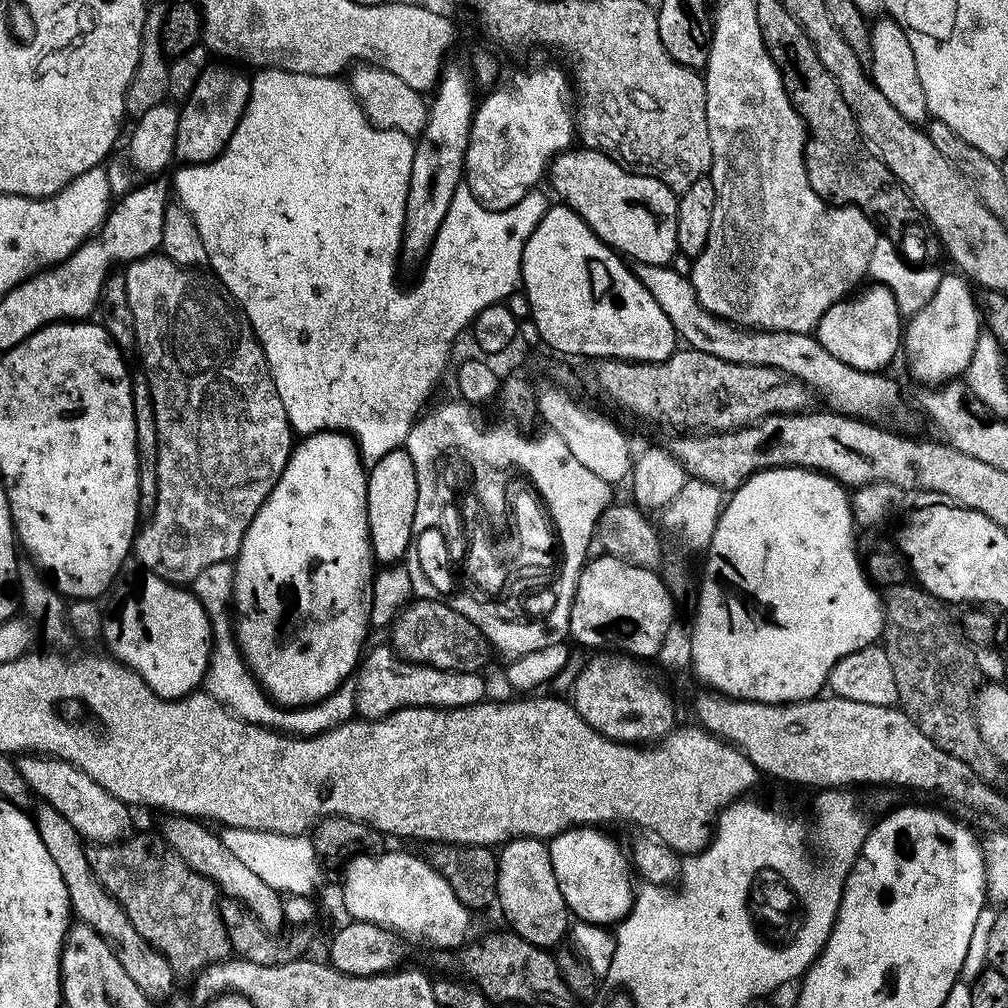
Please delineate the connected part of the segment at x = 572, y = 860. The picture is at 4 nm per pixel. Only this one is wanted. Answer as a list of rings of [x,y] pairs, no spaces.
[[[573,826],[551,837],[547,848],[569,913],[585,924],[612,926],[632,911],[634,864],[604,832],[596,826]]]

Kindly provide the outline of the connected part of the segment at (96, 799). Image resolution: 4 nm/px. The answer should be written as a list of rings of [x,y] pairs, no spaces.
[[[24,754],[16,760],[22,778],[26,778],[28,787],[45,803],[52,805],[59,814],[65,816],[66,821],[80,832],[85,841],[116,842],[125,835],[124,812],[126,805],[110,790],[103,788],[90,774],[86,774],[78,766],[60,760],[56,756],[43,754]]]

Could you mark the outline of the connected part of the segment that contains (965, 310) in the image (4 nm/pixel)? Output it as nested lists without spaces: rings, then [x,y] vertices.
[[[941,275],[938,290],[922,310],[907,321],[906,331],[902,336],[902,352],[908,355],[908,368],[916,380],[921,380],[924,386],[939,386],[945,382],[955,381],[967,373],[972,355],[976,349],[978,338],[982,334],[982,312],[978,300],[972,297],[973,285],[963,275]]]

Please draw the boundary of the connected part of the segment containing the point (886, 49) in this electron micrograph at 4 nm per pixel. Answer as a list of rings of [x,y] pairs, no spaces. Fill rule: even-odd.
[[[880,18],[871,25],[870,38],[870,75],[873,82],[886,94],[886,99],[906,118],[917,126],[923,125],[929,119],[926,90],[922,90],[922,82],[918,74],[918,62],[914,62],[914,50],[910,46],[908,33],[899,22],[891,18]],[[924,120],[924,121],[923,121]]]

